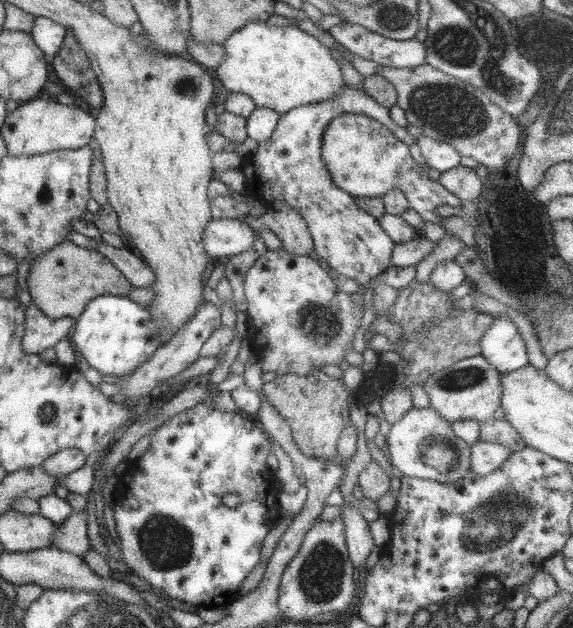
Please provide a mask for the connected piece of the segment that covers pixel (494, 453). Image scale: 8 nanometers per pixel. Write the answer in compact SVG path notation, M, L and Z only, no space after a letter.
M480 441L472 446L470 473L488 476L496 472L510 455L512 452L502 444Z

